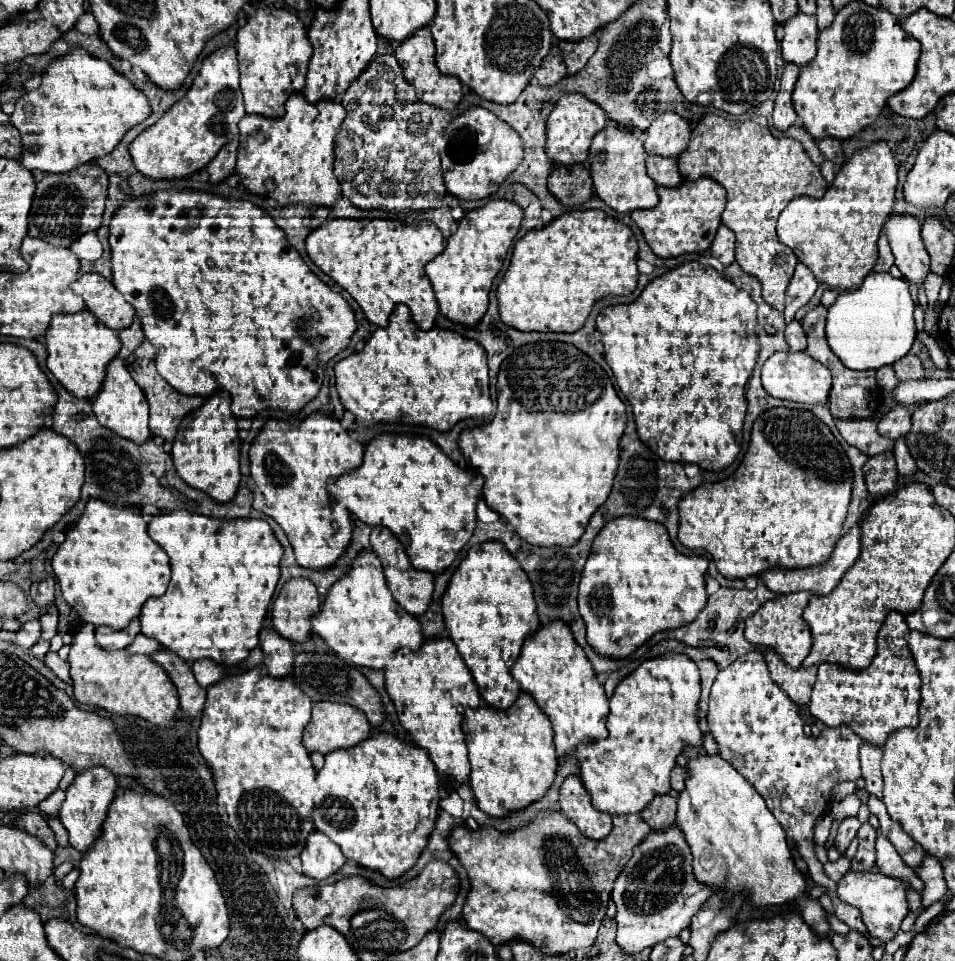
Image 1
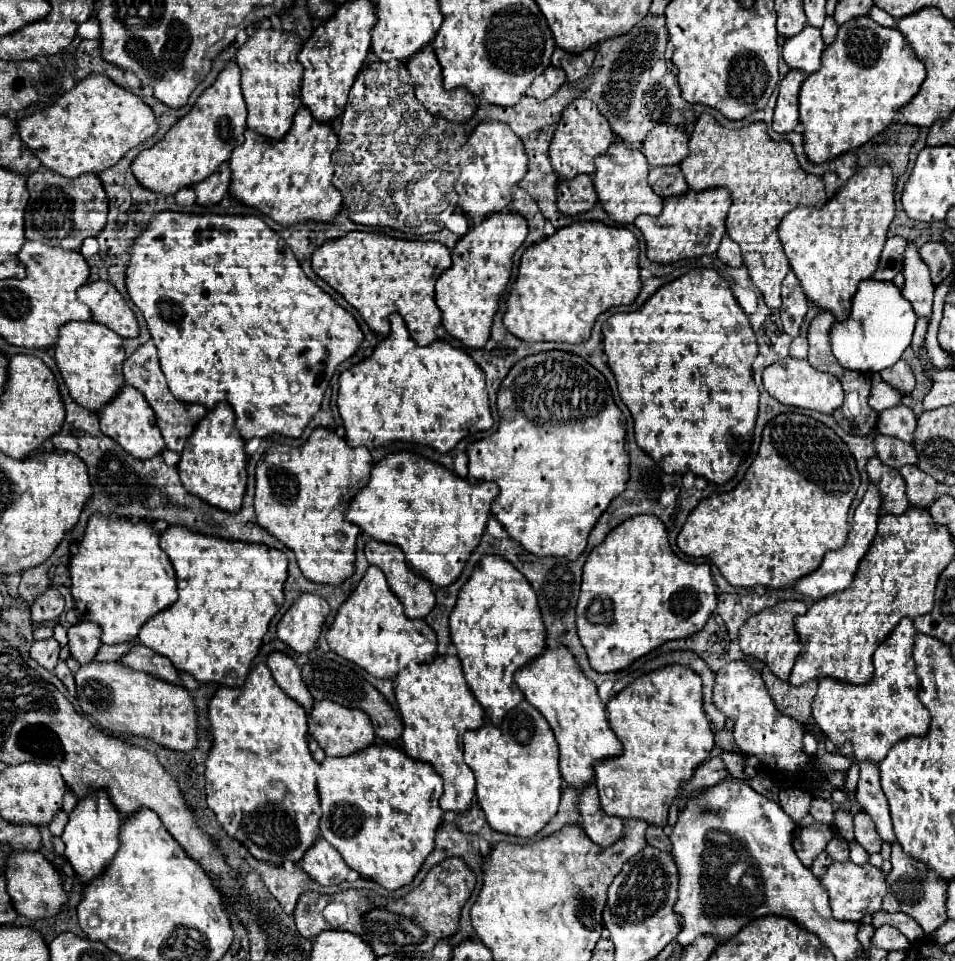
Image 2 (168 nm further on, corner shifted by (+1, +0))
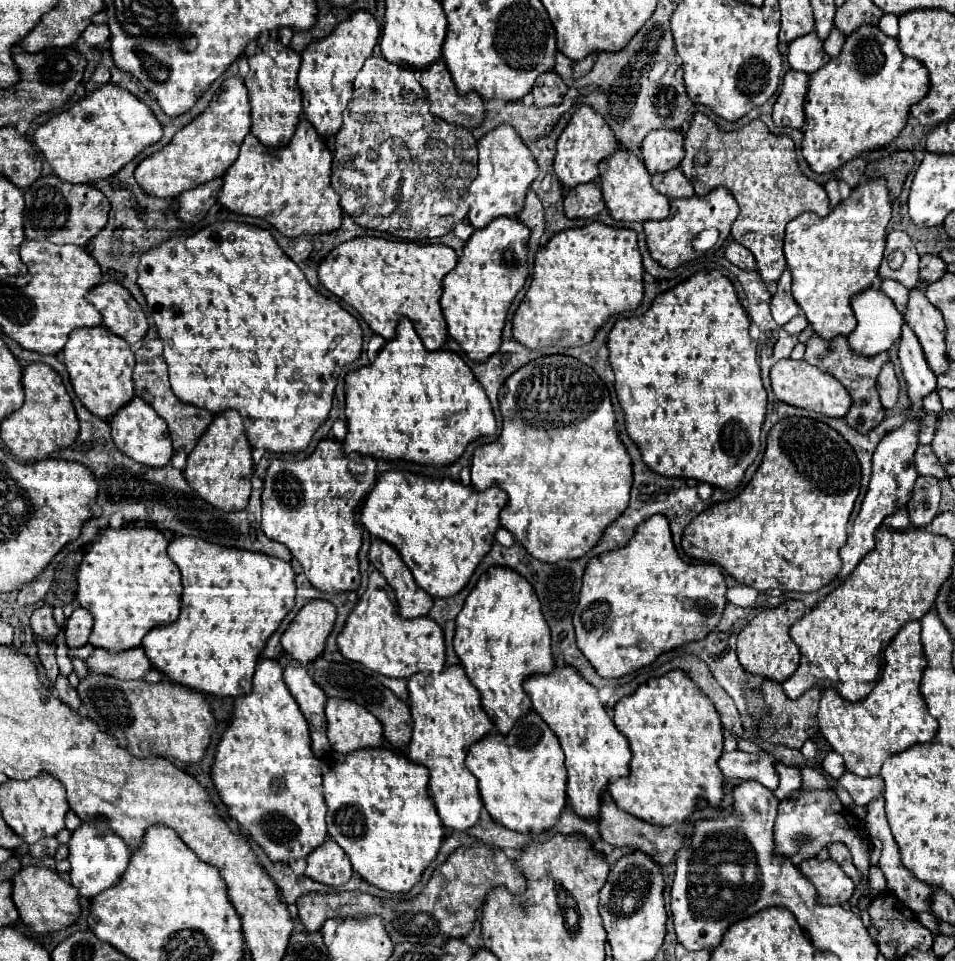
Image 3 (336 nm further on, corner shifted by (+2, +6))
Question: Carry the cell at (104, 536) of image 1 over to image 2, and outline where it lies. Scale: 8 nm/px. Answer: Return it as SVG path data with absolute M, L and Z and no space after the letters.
M93 515L89 519L83 541L77 545L69 563L71 593L81 617L101 625L101 643L119 645L133 643L139 629L159 611L171 607L177 601L177 579L167 553L159 547L159 535L147 523L131 523L127 519L109 521L105 515Z

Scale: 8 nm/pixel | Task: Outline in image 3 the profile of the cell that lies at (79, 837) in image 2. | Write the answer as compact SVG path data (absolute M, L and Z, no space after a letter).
M94 817L92 821L84 821L82 827L78 827L70 841L68 841L70 857L68 861L72 863L70 869L70 881L72 885L80 891L82 897L90 899L104 891L106 887L118 883L120 875L124 873L128 859L130 859L130 847L124 843L122 837L118 837L114 831L110 831L106 817Z

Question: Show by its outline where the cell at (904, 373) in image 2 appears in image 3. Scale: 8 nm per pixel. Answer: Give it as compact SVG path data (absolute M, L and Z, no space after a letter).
M888 361L888 363L882 367L882 371L880 371L880 375L878 375L878 381L876 381L876 389L878 389L878 395L880 395L880 399L882 399L882 407L884 407L884 409L894 407L894 403L898 401L900 385L898 385L898 379L896 379L892 361Z

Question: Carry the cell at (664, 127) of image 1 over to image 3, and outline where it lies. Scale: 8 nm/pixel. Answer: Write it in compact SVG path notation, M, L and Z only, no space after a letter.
M654 129L642 141L642 161L650 173L674 169L684 159L684 135L670 129Z

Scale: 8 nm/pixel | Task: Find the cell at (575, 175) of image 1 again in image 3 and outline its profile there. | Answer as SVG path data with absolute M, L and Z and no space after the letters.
M582 183L572 187L564 197L564 211L570 219L594 217L604 209L602 191L596 183Z

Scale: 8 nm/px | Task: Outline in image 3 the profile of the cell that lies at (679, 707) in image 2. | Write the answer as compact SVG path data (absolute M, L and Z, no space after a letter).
M680 669L648 679L614 707L614 725L626 735L632 761L630 775L612 779L608 791L614 803L652 825L674 825L692 815L700 797L722 801L724 777L716 767L722 755L722 723L710 699Z

